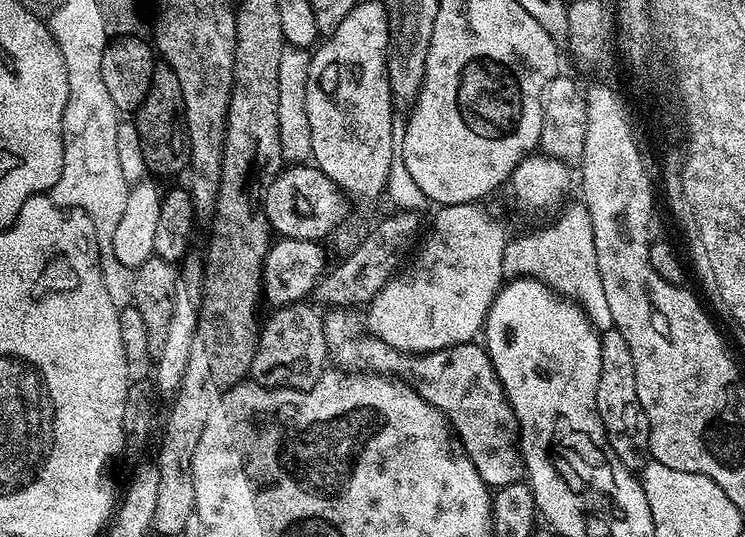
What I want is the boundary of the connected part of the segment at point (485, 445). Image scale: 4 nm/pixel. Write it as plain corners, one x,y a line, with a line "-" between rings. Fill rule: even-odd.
377,338
368,340
335,341
334,352
345,360
345,365
360,370
391,374
413,388
428,404
443,412
454,432
464,443
463,451
478,470
489,489
504,488
515,484
525,475
524,458
521,456
520,434
515,410
512,408
503,384
487,351
476,342
455,344
451,348
411,355
391,348

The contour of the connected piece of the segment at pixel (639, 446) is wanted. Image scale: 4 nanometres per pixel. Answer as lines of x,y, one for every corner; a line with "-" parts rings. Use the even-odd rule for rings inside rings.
615,328
605,329
600,342
601,372
597,386
599,416
616,457
625,467
638,470
648,462
649,418
638,398
633,355
621,332

